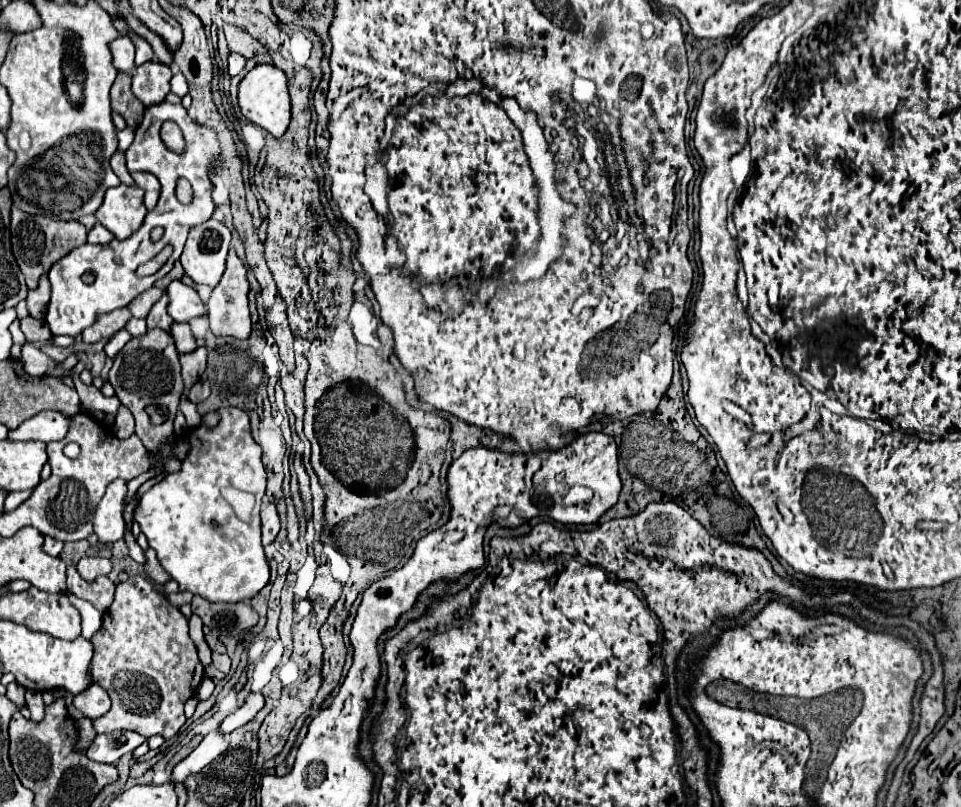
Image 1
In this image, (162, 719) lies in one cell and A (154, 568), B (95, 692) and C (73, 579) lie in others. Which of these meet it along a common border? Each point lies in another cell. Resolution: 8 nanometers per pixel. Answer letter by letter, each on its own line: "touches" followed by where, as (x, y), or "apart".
A: touches (150, 580)
B: touches (109, 699)
C: touches (113, 600)

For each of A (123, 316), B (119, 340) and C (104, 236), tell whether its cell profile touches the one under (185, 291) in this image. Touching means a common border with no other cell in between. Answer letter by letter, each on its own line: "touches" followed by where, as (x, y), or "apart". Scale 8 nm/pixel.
A: apart
B: apart
C: apart

